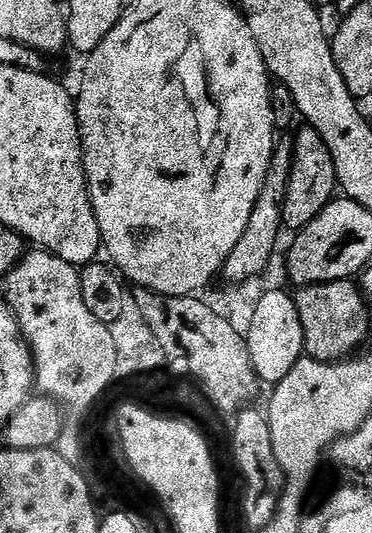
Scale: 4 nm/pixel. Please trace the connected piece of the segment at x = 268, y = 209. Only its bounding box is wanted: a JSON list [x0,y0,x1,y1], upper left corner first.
[222,143,292,284]

